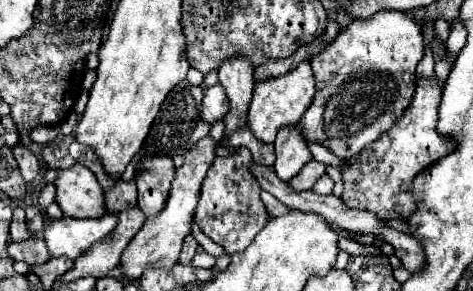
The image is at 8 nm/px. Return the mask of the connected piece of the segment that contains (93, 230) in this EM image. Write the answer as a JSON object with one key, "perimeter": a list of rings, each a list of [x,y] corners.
{"perimeter":[[[63,216],[49,220],[43,230],[43,238],[51,256],[67,256],[75,260],[91,244],[105,238],[117,226],[117,216],[103,216],[101,220],[73,220]]]}

